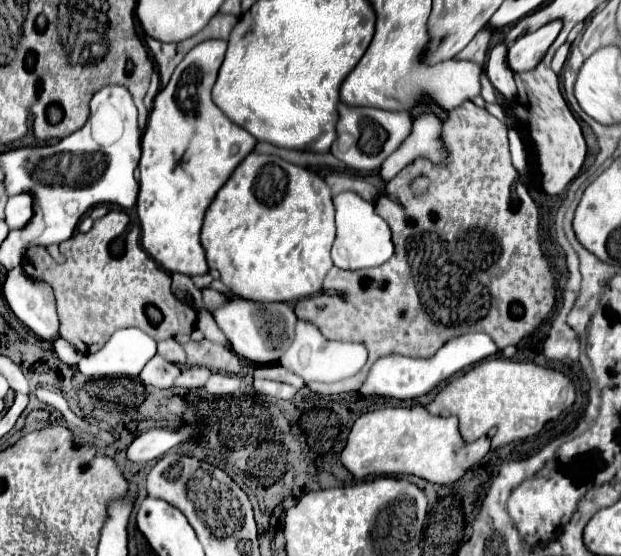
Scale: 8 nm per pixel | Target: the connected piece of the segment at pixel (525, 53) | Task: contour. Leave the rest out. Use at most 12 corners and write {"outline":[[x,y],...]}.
{"outline":[[563,21],[543,25],[509,45],[515,73],[535,69],[563,29]]}

